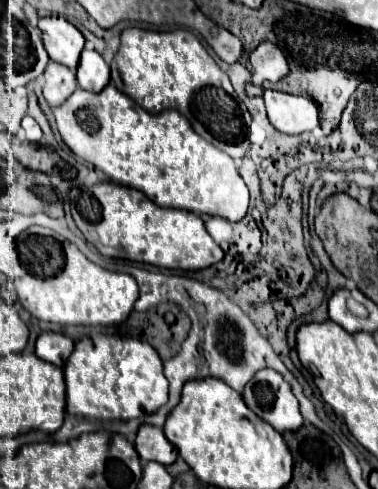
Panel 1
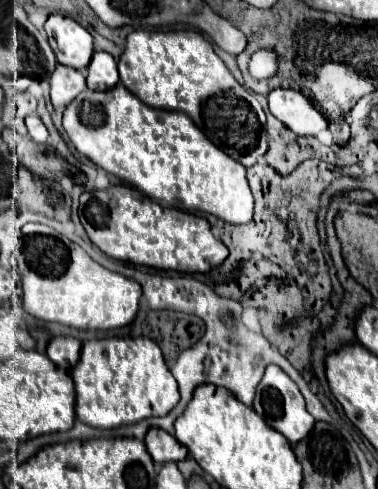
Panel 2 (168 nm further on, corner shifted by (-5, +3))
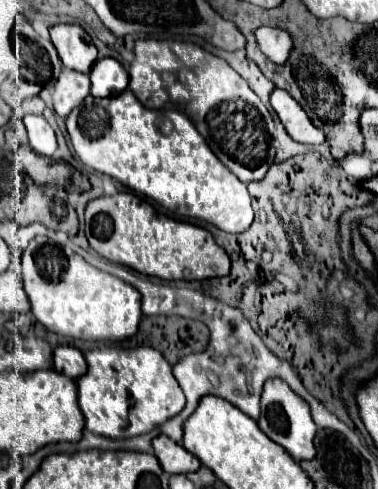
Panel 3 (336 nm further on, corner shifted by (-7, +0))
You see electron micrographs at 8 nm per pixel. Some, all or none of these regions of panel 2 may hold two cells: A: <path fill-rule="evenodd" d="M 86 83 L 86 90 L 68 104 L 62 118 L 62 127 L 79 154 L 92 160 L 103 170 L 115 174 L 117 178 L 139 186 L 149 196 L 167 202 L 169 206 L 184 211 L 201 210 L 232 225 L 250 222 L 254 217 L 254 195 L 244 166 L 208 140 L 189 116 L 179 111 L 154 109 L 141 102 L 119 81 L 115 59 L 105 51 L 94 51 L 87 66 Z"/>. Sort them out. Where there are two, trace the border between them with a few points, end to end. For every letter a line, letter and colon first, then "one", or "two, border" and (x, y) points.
A: two, border (118, 80), (112, 87), (100, 91), (87, 87)

